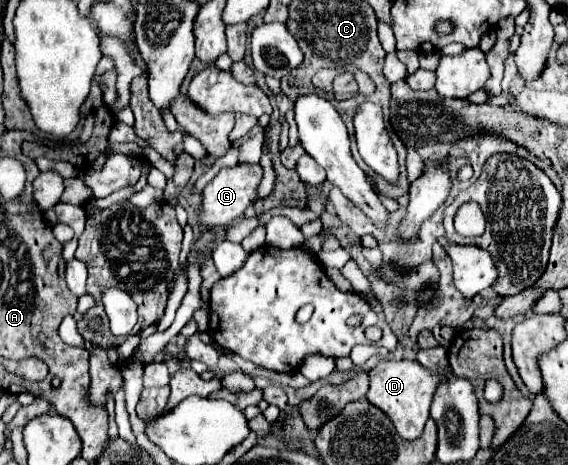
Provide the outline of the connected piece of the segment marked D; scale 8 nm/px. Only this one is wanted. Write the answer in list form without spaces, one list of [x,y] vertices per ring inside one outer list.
[[[401,360],[401,362],[379,362],[373,370],[369,370],[369,390],[365,394],[365,400],[377,406],[385,416],[393,422],[397,434],[403,440],[415,440],[421,436],[425,422],[429,420],[429,404],[433,400],[433,394],[437,390],[437,384],[441,382],[443,374],[433,374],[425,368],[421,368],[415,360]]]

